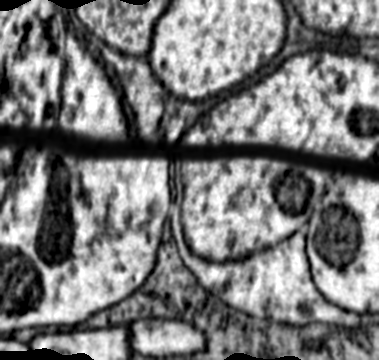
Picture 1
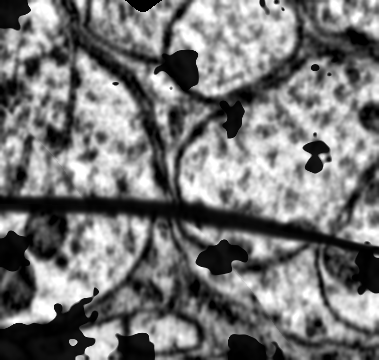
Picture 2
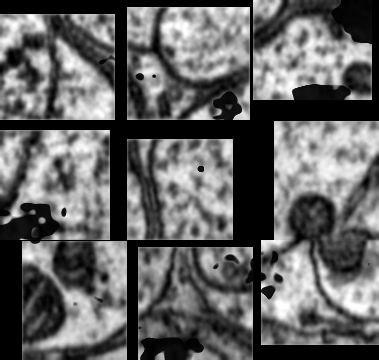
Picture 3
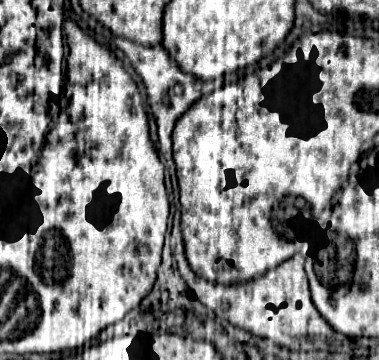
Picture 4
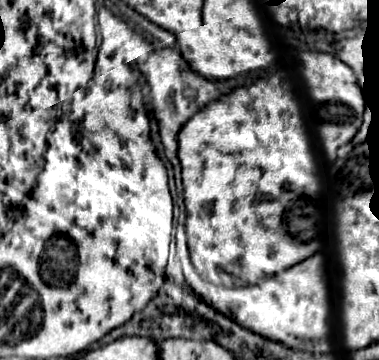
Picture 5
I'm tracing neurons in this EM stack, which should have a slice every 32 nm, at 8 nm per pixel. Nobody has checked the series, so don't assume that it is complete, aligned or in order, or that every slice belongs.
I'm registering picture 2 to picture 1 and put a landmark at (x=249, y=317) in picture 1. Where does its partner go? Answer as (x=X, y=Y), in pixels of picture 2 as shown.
(x=238, y=308)

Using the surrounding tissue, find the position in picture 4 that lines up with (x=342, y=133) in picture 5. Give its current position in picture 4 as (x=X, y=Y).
(x=377, y=122)

